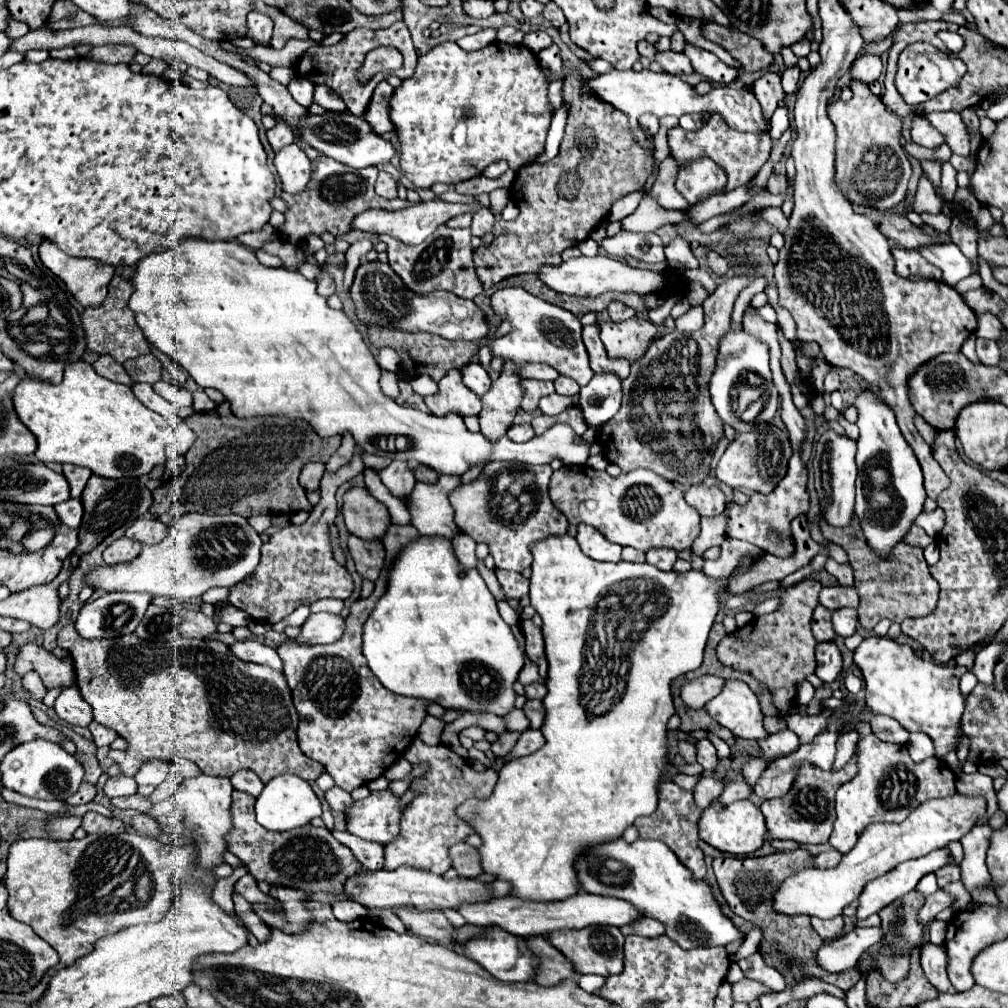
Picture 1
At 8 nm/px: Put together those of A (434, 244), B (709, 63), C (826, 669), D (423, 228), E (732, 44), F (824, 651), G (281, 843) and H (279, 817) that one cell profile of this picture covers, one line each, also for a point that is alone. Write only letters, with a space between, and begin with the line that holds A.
A
B
C F
D
E
G
H

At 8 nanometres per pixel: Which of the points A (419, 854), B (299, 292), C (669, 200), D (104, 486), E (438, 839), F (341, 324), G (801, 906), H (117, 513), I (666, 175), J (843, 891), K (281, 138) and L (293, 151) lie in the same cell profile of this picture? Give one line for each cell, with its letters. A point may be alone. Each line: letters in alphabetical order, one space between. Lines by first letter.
A E
B F
C I
D H
G J
K
L

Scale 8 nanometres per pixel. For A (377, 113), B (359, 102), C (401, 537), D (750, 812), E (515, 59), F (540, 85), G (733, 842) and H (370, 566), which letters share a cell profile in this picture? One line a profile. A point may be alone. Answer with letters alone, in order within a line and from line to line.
A
B
C
D G
E F
H

